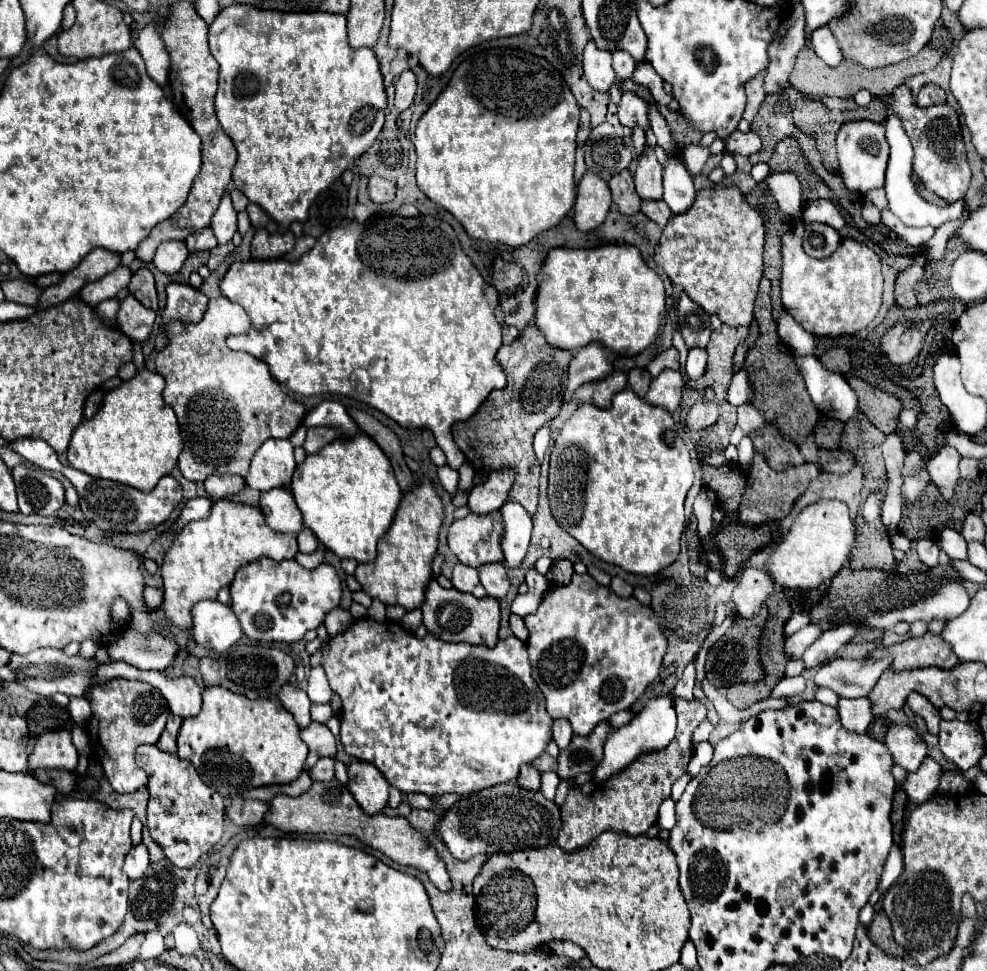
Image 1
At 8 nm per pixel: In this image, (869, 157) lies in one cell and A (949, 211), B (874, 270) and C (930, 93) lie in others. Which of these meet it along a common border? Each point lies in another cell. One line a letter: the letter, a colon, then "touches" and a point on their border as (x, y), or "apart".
A: touches (889, 153)
B: apart
C: apart

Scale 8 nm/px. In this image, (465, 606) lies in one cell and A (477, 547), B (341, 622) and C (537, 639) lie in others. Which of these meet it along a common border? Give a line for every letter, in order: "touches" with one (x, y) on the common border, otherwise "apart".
A: apart
B: apart
C: apart

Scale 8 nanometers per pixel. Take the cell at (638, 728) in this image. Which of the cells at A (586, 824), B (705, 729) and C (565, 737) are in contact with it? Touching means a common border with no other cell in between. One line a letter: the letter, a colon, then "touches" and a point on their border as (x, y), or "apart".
A: touches (649, 751)
B: apart
C: apart

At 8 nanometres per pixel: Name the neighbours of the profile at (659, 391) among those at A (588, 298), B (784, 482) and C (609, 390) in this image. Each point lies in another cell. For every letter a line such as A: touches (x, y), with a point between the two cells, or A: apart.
A: apart
B: apart
C: apart

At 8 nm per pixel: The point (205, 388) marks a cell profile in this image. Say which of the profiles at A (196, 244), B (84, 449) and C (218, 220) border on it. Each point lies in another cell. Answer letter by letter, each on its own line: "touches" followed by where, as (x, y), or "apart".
A: apart
B: touches (173, 412)
C: apart

